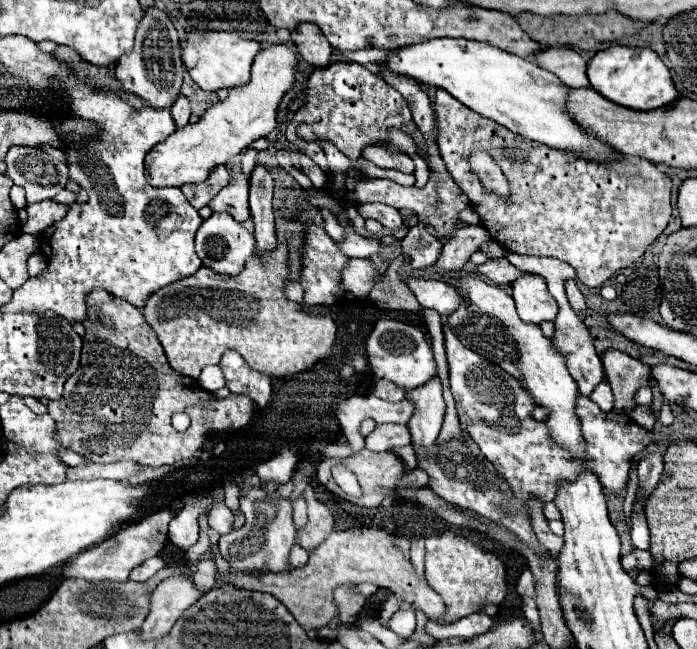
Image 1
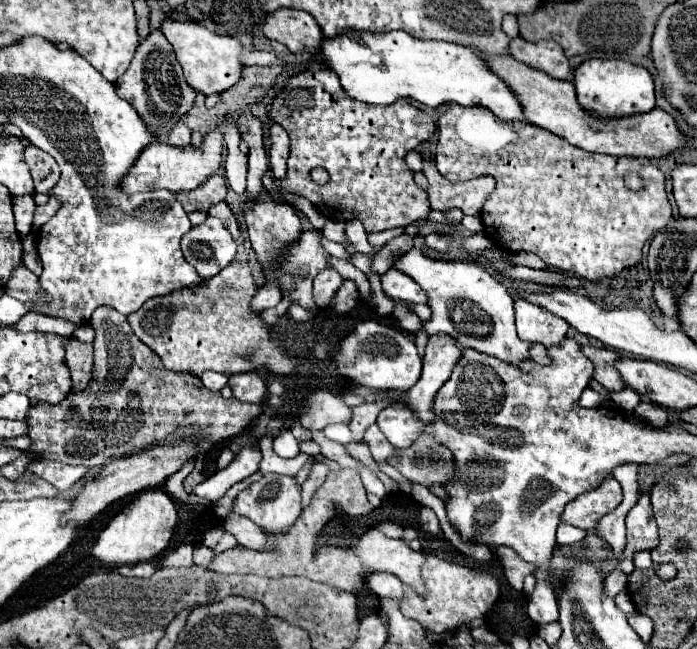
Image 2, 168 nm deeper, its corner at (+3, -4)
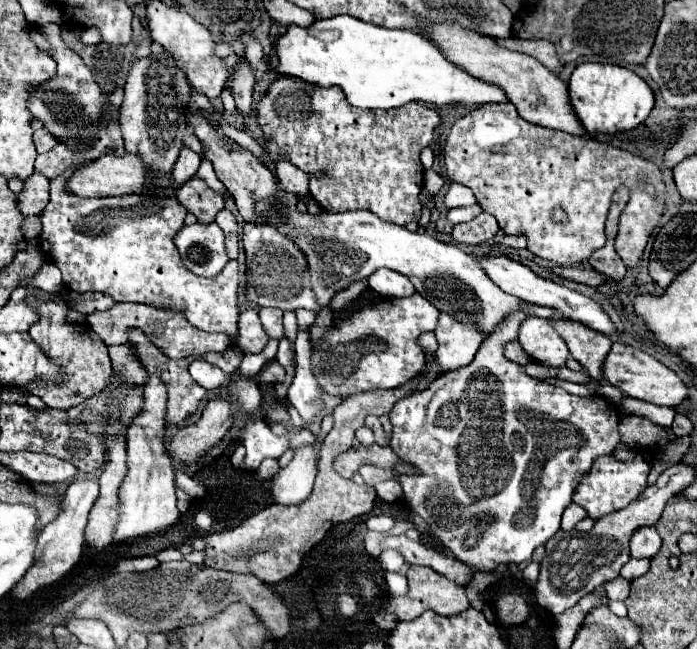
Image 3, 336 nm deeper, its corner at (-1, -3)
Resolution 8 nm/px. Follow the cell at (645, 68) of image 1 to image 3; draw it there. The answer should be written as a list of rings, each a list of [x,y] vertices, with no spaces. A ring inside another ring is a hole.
[[[581,63],[575,67],[567,83],[567,89],[569,89],[569,101],[573,105],[573,111],[591,137],[631,131],[639,123],[643,123],[653,109],[651,87],[633,71],[617,65]]]

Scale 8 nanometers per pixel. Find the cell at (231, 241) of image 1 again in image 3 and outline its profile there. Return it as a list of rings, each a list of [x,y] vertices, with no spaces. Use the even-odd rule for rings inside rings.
[[[215,223],[185,225],[175,235],[175,247],[183,265],[201,277],[215,277],[229,261],[223,241],[225,235]]]

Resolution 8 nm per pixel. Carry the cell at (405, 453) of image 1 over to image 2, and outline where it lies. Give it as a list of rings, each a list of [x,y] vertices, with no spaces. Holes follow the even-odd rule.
[[[371,424],[371,426],[367,428],[367,432],[365,432],[365,442],[369,444],[371,454],[373,454],[375,462],[379,462],[379,464],[389,464],[389,458],[393,458],[395,452],[397,452],[397,450],[391,446],[391,442],[383,436],[383,432],[379,430],[377,424]]]

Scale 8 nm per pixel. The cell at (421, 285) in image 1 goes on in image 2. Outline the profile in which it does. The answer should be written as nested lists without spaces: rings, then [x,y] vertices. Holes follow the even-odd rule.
[[[391,268],[381,276],[383,292],[391,298],[399,298],[405,302],[415,302],[415,304],[427,304],[427,294],[425,290],[407,274]]]

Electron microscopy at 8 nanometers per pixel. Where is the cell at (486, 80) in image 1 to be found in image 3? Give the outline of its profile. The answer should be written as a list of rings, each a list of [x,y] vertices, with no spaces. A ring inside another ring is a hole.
[[[345,15],[315,21],[311,27],[289,25],[285,33],[277,37],[275,45],[267,53],[267,59],[275,61],[273,71],[281,75],[297,77],[319,87],[341,87],[347,101],[359,109],[393,109],[409,101],[425,101],[435,105],[483,105],[507,101],[505,93],[499,87],[491,87],[485,81],[473,79],[465,71],[461,71],[461,67],[449,63],[445,55],[435,47],[435,43],[425,39],[423,35],[409,29],[385,29],[381,25],[357,21]]]

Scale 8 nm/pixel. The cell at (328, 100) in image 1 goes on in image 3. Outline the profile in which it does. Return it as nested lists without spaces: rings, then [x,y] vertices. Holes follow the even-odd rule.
[[[279,77],[275,79],[271,85],[269,85],[269,93],[265,93],[259,101],[257,101],[257,123],[263,131],[263,139],[265,139],[265,145],[267,145],[267,153],[271,157],[273,163],[277,163],[279,159],[287,159],[291,161],[295,167],[299,167],[301,171],[305,171],[309,175],[309,191],[311,191],[311,197],[315,201],[319,201],[321,209],[325,211],[333,211],[333,213],[341,213],[341,211],[353,211],[353,209],[367,209],[367,211],[373,211],[377,217],[389,221],[389,223],[395,223],[395,225],[407,225],[409,221],[417,221],[421,217],[421,203],[417,199],[421,187],[423,187],[423,165],[419,161],[419,153],[423,147],[427,147],[431,141],[433,141],[433,129],[439,125],[441,117],[437,115],[435,109],[423,105],[423,103],[405,103],[403,107],[397,107],[388,110],[372,109],[361,110],[353,105],[349,105],[349,101],[345,99],[343,91],[339,87],[327,87],[327,89],[321,89],[321,87],[313,87],[311,83],[305,83],[301,79],[293,79],[293,77]]]

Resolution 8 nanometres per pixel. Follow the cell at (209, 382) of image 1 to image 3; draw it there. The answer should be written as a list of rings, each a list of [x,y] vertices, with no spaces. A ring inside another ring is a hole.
[[[195,359],[189,365],[189,373],[197,383],[201,383],[201,387],[205,387],[209,391],[219,389],[229,379],[229,375],[225,375],[217,365],[211,365],[211,363],[203,361],[203,359]]]

